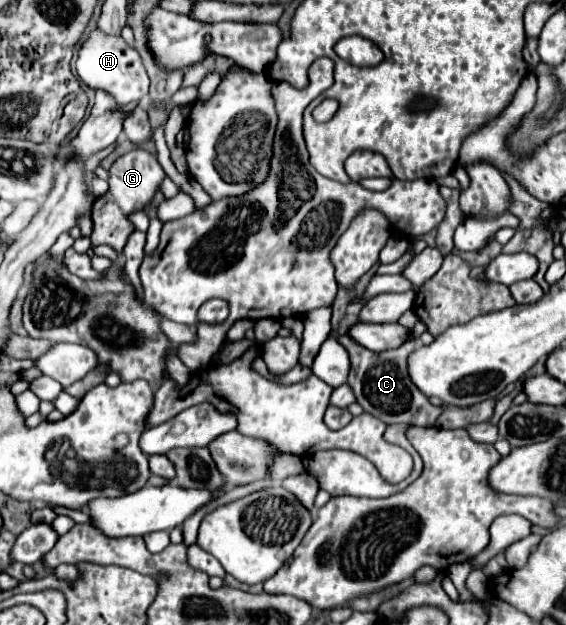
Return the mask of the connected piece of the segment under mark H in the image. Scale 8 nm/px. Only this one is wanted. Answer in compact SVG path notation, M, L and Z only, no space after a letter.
M98 29L92 31L88 41L82 45L78 53L78 61L76 61L76 71L78 71L78 77L88 87L108 91L118 101L118 105L140 101L150 87L150 79L148 79L148 73L142 65L138 51L128 47L122 37L106 37Z

